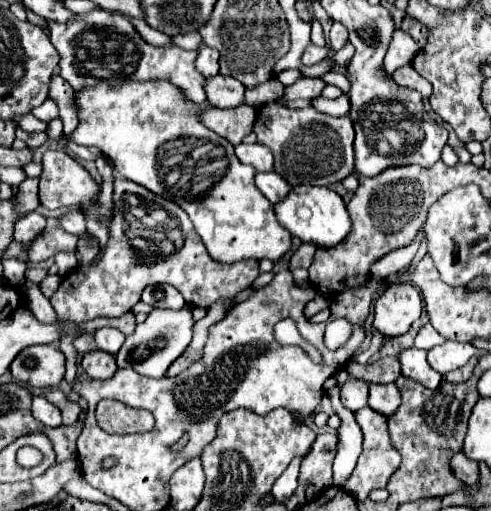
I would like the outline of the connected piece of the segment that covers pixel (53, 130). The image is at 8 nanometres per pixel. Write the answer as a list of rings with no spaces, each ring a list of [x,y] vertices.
[[[55,118],[55,120],[51,120],[49,124],[47,124],[47,140],[49,142],[53,142],[53,140],[59,140],[61,138],[61,134],[63,134],[63,122],[59,120],[59,118]]]

